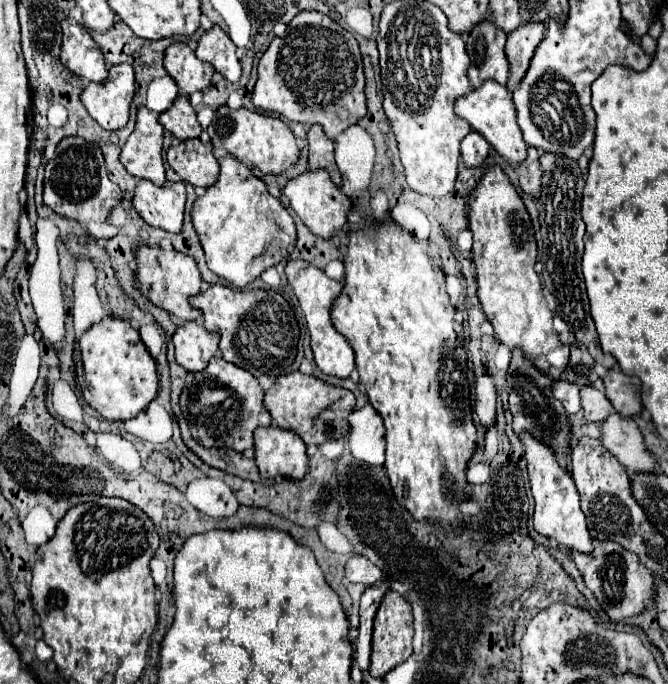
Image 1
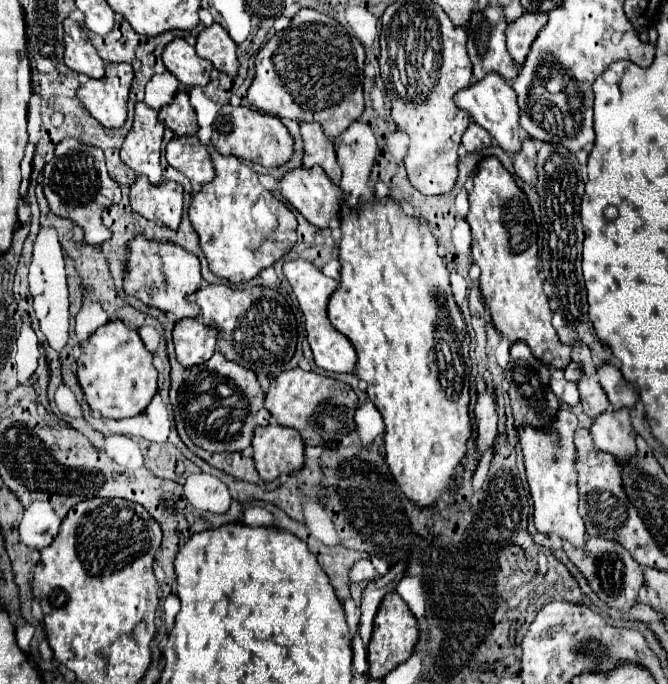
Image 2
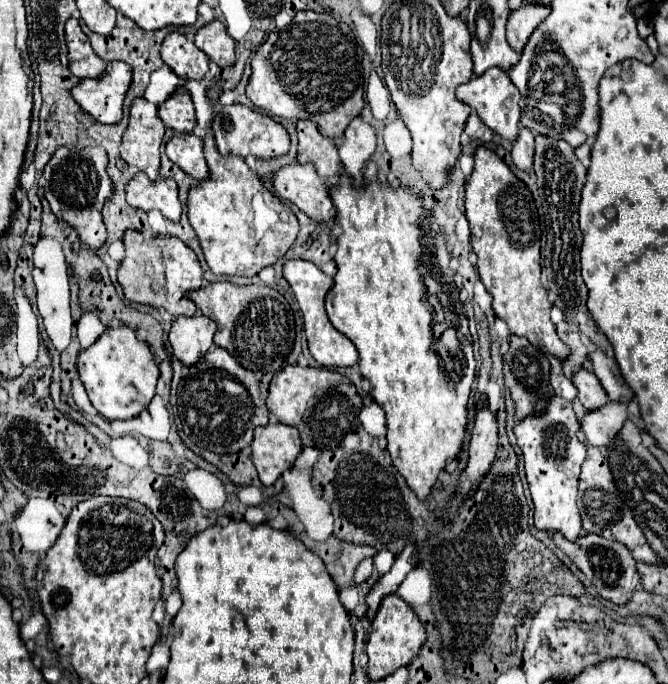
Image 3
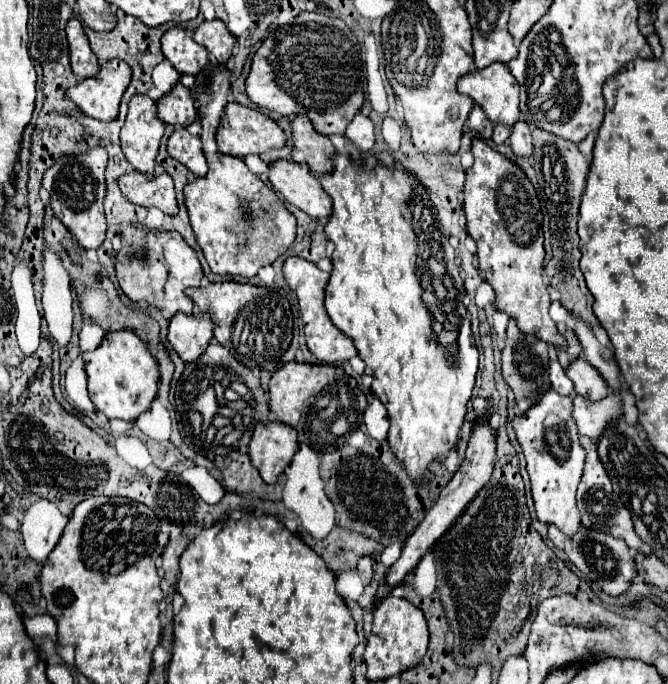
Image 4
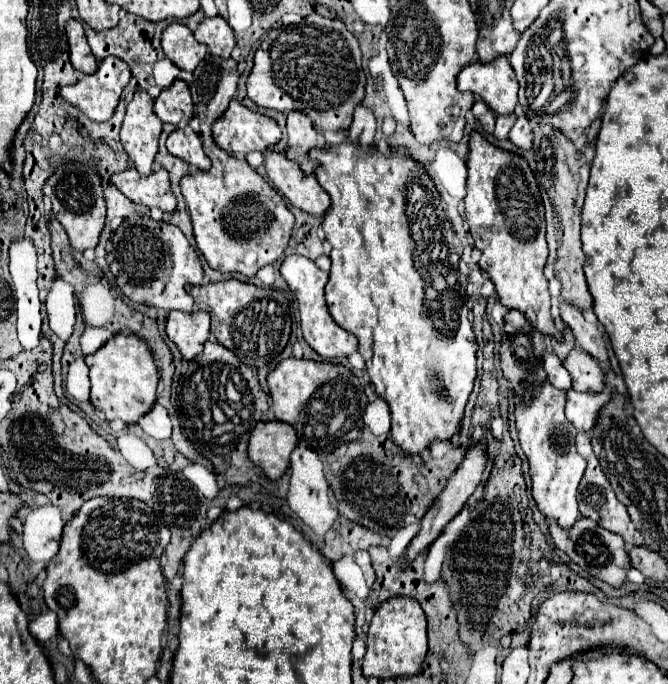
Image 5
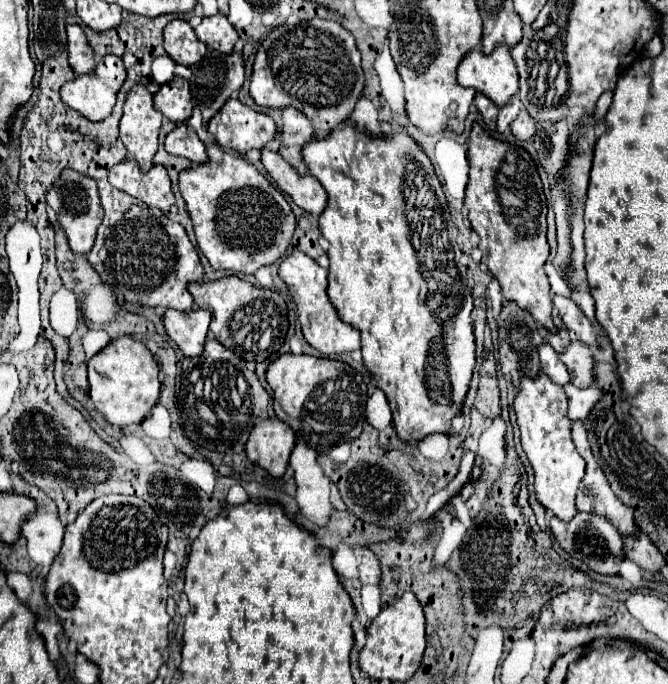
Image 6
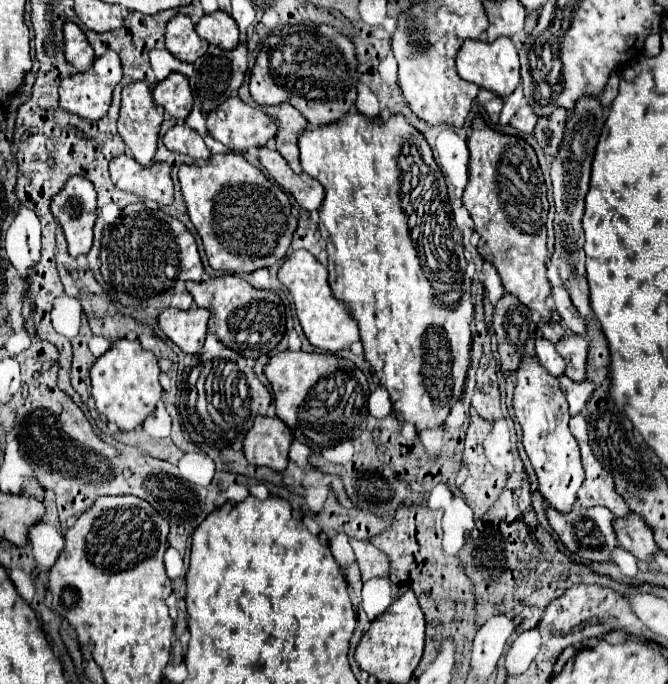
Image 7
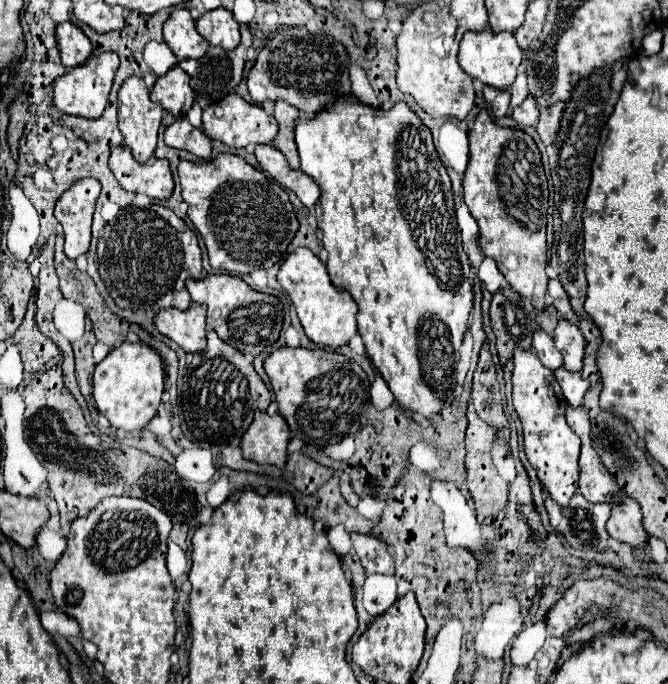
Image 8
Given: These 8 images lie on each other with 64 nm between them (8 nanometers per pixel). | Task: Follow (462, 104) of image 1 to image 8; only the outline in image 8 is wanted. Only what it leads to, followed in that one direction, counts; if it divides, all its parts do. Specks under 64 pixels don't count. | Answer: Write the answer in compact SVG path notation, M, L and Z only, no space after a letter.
M490 30L466 32L460 42L458 64L474 80L480 80L482 84L498 88L498 90L508 90L512 82L516 80L518 68L522 64L522 50L518 48L514 34L510 32L500 32L500 34L492 34Z

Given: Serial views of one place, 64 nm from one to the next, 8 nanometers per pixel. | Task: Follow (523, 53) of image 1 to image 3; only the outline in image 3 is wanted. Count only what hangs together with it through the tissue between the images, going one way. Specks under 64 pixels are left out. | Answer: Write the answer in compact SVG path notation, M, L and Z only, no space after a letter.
M522 4L520 10L512 12L506 24L506 38L512 50L518 54L524 50L524 44L528 42L530 34L540 26L540 22L548 16L550 8L536 6L536 4Z

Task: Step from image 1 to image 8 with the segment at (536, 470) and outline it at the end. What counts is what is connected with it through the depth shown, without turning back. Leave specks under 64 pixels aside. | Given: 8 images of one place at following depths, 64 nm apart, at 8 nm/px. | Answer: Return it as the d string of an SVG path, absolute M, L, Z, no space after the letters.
M516 348L514 352L514 370L512 370L512 402L514 410L522 422L524 428L524 450L532 464L532 468L538 474L538 480L542 488L550 494L550 498L556 504L568 506L570 498L578 492L578 454L580 454L580 438L574 434L574 430L566 424L566 400L560 392L560 386L556 384L554 372L544 368L538 356L530 350Z

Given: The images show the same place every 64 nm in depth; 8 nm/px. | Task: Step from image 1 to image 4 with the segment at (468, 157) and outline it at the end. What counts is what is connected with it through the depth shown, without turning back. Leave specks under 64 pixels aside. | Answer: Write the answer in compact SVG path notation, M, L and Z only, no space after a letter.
M474 106L472 108L472 112L470 112L470 116L468 116L468 124L466 124L466 128L470 130L470 132L474 132L474 134L480 134L484 140L488 140L490 136L492 136L492 122L484 116L484 112L478 108L478 106Z

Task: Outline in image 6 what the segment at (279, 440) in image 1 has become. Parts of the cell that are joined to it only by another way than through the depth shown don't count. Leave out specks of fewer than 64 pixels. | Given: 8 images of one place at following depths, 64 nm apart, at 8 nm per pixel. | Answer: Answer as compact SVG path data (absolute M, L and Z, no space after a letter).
M278 418L258 420L250 432L246 454L252 464L262 466L272 478L280 478L286 472L294 444L296 436L288 424Z

